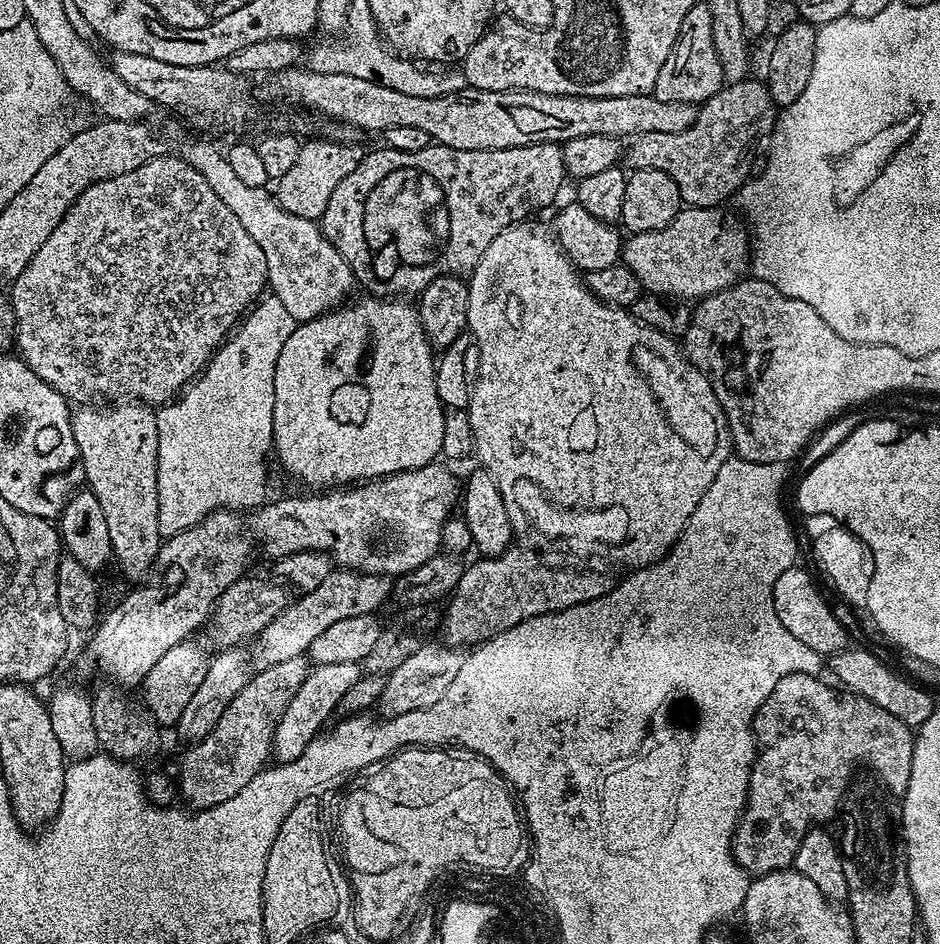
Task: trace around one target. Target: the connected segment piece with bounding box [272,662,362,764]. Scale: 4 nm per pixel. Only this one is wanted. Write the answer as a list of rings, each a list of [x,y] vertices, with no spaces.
[[[354,662],[315,665],[309,671],[306,682],[298,686],[298,694],[290,698],[290,706],[286,706],[286,714],[282,714],[278,722],[272,739],[272,756],[282,764],[298,758],[302,750],[306,750],[306,746],[310,746],[312,739],[329,723],[328,715],[341,707],[341,700],[346,690],[358,682],[361,675],[361,665]]]

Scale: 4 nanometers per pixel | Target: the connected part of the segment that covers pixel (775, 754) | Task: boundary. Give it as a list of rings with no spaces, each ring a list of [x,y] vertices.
[[[802,672],[786,674],[786,678],[782,678],[778,682],[778,686],[774,686],[774,690],[768,695],[766,702],[762,702],[758,714],[752,720],[752,733],[756,735],[756,743],[760,749],[756,753],[756,760],[752,763],[752,773],[748,779],[748,799],[744,801],[744,813],[740,815],[736,823],[736,832],[732,836],[732,857],[739,861],[741,868],[745,872],[757,877],[765,876],[767,872],[785,871],[791,865],[788,863],[796,856],[795,871],[806,874],[806,878],[810,878],[810,882],[814,882],[814,886],[818,886],[818,890],[822,890],[822,894],[826,899],[833,902],[844,902],[848,899],[848,883],[846,882],[846,870],[842,866],[837,837],[833,833],[831,836],[824,828],[812,827],[815,824],[826,823],[832,815],[833,819],[841,811],[844,793],[850,787],[850,781],[854,776],[852,771],[855,768],[864,767],[869,768],[872,772],[877,772],[877,774],[872,774],[878,777],[879,783],[887,788],[893,796],[902,798],[906,794],[906,786],[910,782],[910,762],[914,758],[914,732],[913,729],[907,728],[898,718],[894,718],[894,714],[890,714],[890,710],[882,710],[882,706],[870,702],[866,697],[860,696],[856,692],[847,691],[843,687],[835,686],[836,688],[831,688],[830,685],[823,684],[820,679],[819,675],[811,676]]]

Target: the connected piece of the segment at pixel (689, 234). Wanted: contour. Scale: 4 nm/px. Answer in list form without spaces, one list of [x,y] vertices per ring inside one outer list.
[[[720,206],[681,207],[680,213],[665,228],[631,233],[622,244],[622,263],[638,274],[643,289],[665,298],[683,298],[692,302],[732,287],[750,268],[750,232],[743,219],[735,220],[724,210]]]

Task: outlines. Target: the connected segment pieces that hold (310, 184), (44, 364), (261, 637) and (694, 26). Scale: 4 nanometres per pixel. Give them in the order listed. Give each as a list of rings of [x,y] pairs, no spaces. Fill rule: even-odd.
[[[307,140],[301,143],[298,158],[292,169],[282,174],[280,180],[275,181],[274,195],[276,203],[280,204],[290,214],[298,214],[298,218],[319,221],[321,214],[326,210],[326,202],[330,202],[330,194],[334,194],[338,182],[350,174],[360,165],[360,159],[366,155],[365,149],[360,149],[356,142],[342,140]]]
[[[172,155],[159,156],[146,162],[146,166],[138,166],[138,170],[130,170],[126,174],[118,174],[109,180],[91,184],[72,203],[62,222],[58,222],[54,234],[50,234],[50,238],[42,242],[42,250],[34,254],[26,270],[22,270],[22,274],[18,274],[18,278],[11,281],[10,295],[16,315],[15,347],[30,366],[30,370],[34,370],[34,374],[38,374],[42,382],[58,390],[58,394],[62,394],[69,402],[96,402],[101,396],[104,399],[101,401],[104,402],[113,398],[127,398],[149,406],[169,403],[181,389],[193,383],[208,367],[216,349],[228,339],[245,313],[261,299],[265,291],[268,271],[262,246],[258,246],[258,242],[254,242],[254,238],[246,234],[242,222],[238,222],[238,217],[231,212],[230,206],[226,206],[226,202],[222,202],[222,198],[218,198],[218,194],[210,190],[210,182],[206,182],[206,178],[202,178],[202,174],[188,164],[187,159],[180,157],[179,160]]]
[[[333,570],[330,578],[322,582],[322,586],[314,586],[314,590],[303,593],[299,598],[293,599],[288,608],[282,610],[280,614],[265,629],[255,637],[256,652],[254,648],[254,660],[257,665],[267,666],[286,662],[286,658],[298,658],[307,653],[308,647],[318,638],[318,634],[328,629],[334,622],[339,622],[342,618],[358,618],[358,614],[376,614],[380,607],[388,600],[388,595],[392,592],[393,581],[387,576],[375,576],[369,572],[357,572],[355,570]]]
[[[697,2],[686,10],[686,18],[682,18],[682,30],[678,30],[674,50],[670,58],[662,62],[662,70],[658,70],[654,94],[662,102],[686,102],[699,106],[718,94],[725,83],[722,62],[719,61],[718,50],[714,48],[714,22],[710,18],[710,6],[706,2]]]

